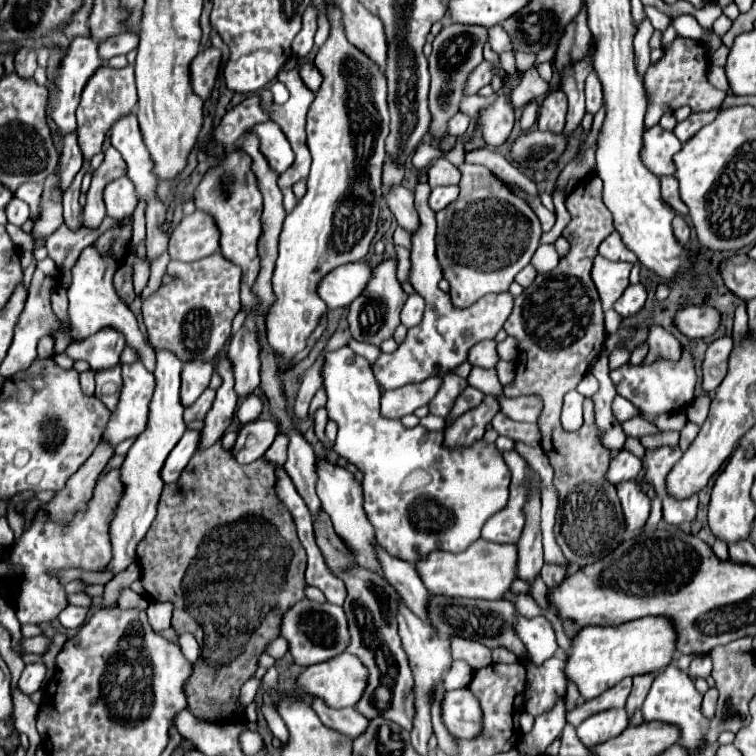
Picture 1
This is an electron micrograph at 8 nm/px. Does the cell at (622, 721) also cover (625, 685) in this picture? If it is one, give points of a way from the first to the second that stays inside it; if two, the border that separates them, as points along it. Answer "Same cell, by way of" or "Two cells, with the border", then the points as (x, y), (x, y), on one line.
Two cells, with the border (575, 728), (584, 719), (600, 711), (624, 708)

